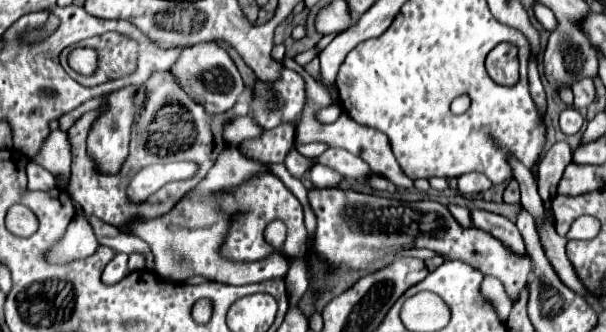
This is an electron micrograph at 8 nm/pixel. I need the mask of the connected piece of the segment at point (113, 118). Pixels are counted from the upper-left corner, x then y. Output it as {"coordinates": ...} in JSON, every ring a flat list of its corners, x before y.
{"coordinates":[[133,85,133,87,125,87,125,89,119,89,117,93,109,93,105,97,95,97,87,103,83,103,81,107,65,113,61,119,59,119,59,129,61,131,67,131,83,113,87,111,93,111,101,109,99,117,95,119,93,127,89,129,89,135,87,135,87,155,91,157,91,161,95,163,97,171,99,173,105,173,105,175,115,175,121,171,123,163,125,163,125,157,129,155,129,141,131,141,131,125,133,125,133,117,135,117,135,111,137,111,137,105,135,105,135,97,137,93,143,89,143,85]]}

